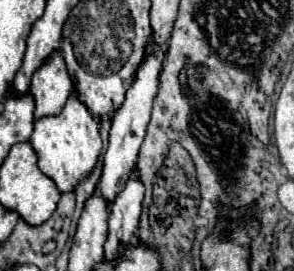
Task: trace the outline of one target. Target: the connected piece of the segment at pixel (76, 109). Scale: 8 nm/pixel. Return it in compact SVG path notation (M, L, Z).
M72 92L64 110L58 116L48 116L44 120L34 122L34 134L30 138L30 144L38 156L38 166L42 174L52 178L62 194L74 192L78 184L92 174L102 150L98 118L94 118L84 108L84 104L76 100L76 92Z

